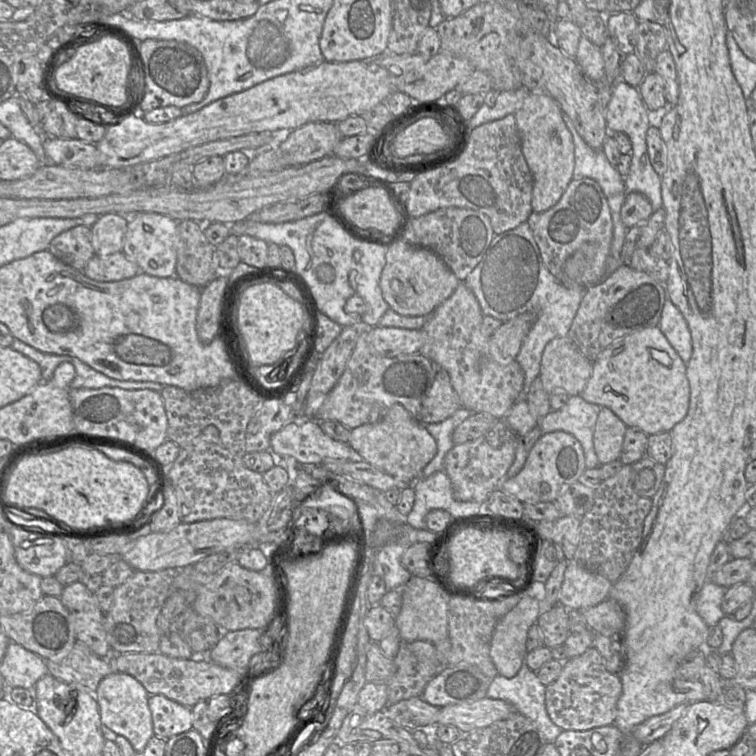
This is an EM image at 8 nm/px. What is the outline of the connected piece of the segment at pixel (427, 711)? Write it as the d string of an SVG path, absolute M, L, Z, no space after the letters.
M419 696L387 705L382 711L397 725L412 731L420 726L436 724L440 708L430 705Z

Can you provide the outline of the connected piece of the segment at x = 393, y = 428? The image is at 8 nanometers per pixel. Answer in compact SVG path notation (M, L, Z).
M400 404L392 405L379 421L351 429L349 445L363 460L384 473L413 484L437 454L433 436Z

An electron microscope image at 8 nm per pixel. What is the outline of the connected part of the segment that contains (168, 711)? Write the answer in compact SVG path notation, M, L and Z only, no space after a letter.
M149 695L148 706L152 716L153 733L168 739L193 729L191 708L163 695Z

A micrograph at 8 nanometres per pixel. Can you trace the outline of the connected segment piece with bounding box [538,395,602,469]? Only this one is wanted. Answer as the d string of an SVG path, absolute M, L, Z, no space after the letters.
M580 395L570 396L566 404L561 409L557 411L551 410L545 417L540 419L538 426L541 429L542 434L563 431L574 436L582 445L586 468L598 468L601 464L594 450L593 434L601 408L602 407L599 405L586 402Z

